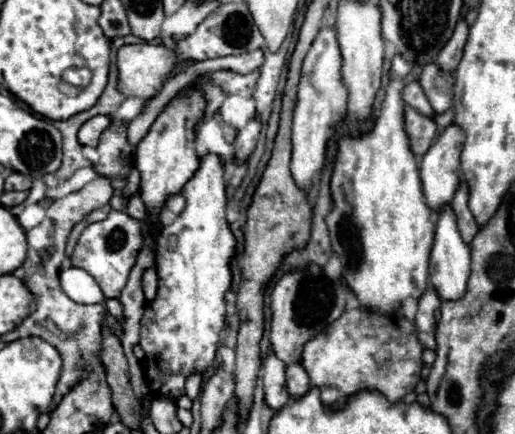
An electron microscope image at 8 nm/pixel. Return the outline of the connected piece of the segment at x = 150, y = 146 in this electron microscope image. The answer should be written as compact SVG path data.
M198 90L176 96L156 118L134 154L134 166L140 170L140 198L146 210L164 210L170 196L182 194L188 178L196 174L200 160L194 150L194 126L202 118L204 98Z

